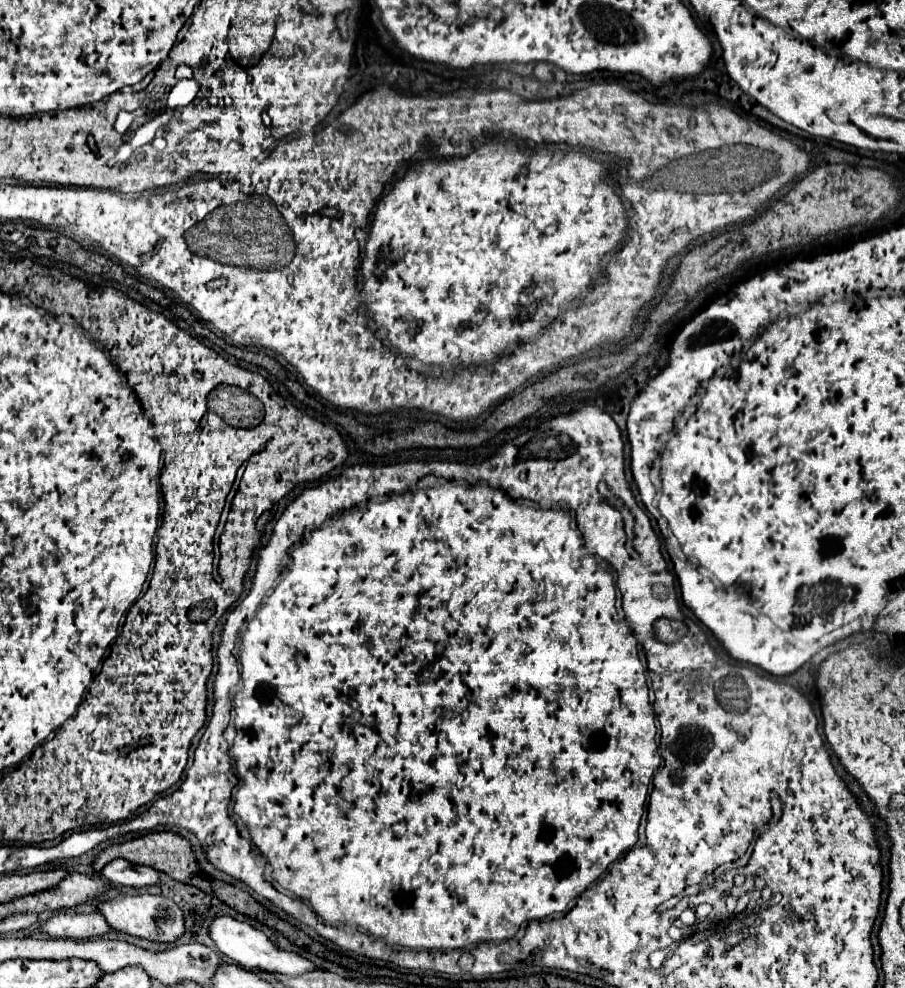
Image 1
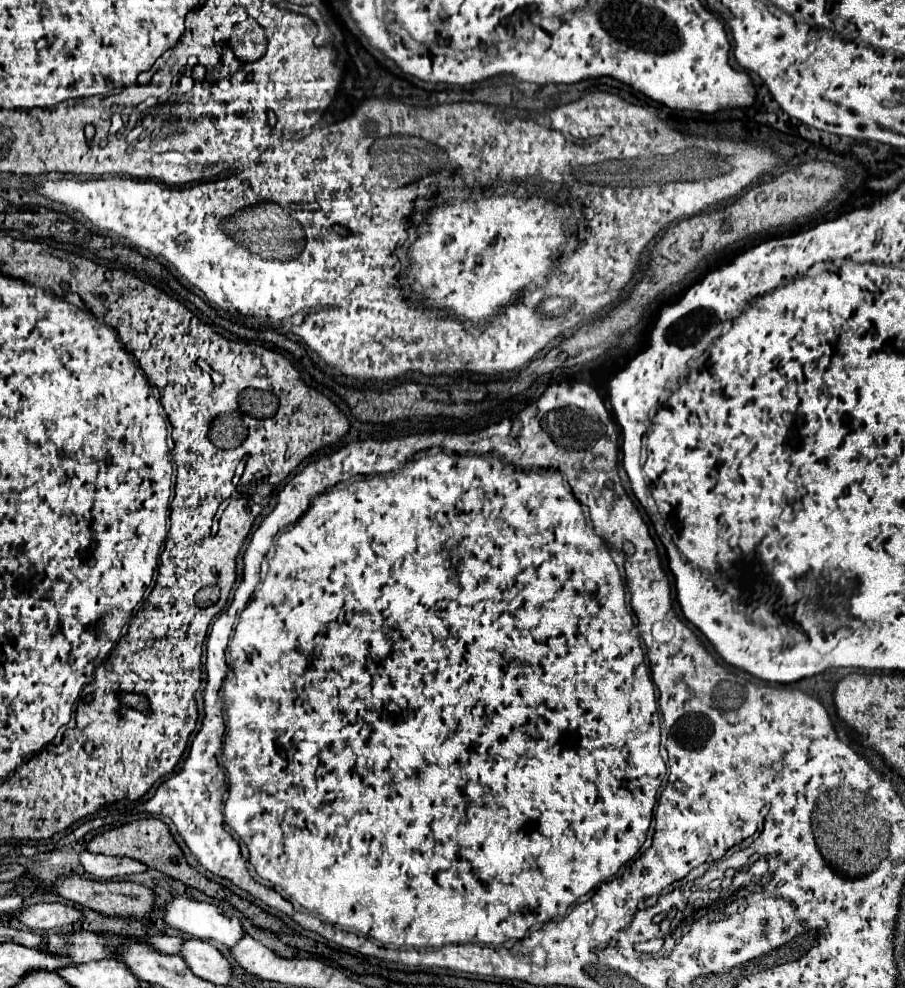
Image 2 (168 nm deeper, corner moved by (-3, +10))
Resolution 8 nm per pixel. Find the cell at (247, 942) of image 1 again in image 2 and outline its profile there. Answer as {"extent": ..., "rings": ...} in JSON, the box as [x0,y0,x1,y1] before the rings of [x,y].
{"extent":[164,898,246,948],"rings":[[[172,898],[166,904],[164,920],[196,938],[208,938],[228,948],[236,946],[246,936],[236,916],[226,916],[220,906],[208,902],[196,902],[188,898]]]}

